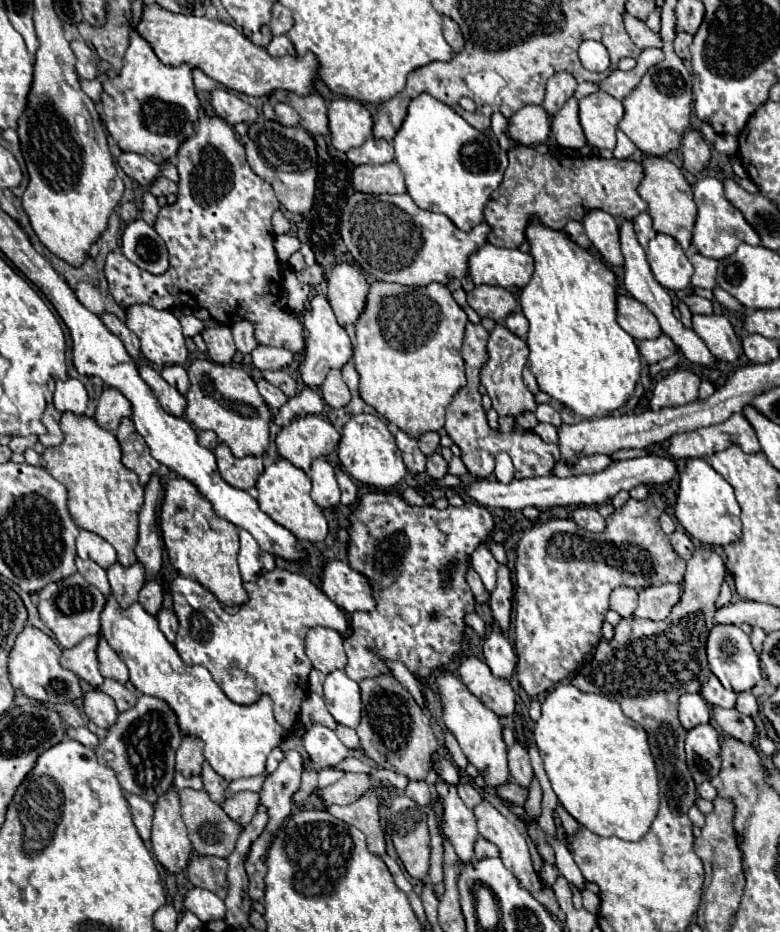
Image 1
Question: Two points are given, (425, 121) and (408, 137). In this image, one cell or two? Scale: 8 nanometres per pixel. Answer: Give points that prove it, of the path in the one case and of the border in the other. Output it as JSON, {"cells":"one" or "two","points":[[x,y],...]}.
{"cells":"one","points":[[415,127]]}

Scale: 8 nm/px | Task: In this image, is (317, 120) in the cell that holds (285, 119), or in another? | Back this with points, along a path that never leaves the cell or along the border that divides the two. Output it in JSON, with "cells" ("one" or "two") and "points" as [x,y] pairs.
{"cells":"two","points":[[274,102],[283,102],[292,106],[300,115],[300,125]]}

